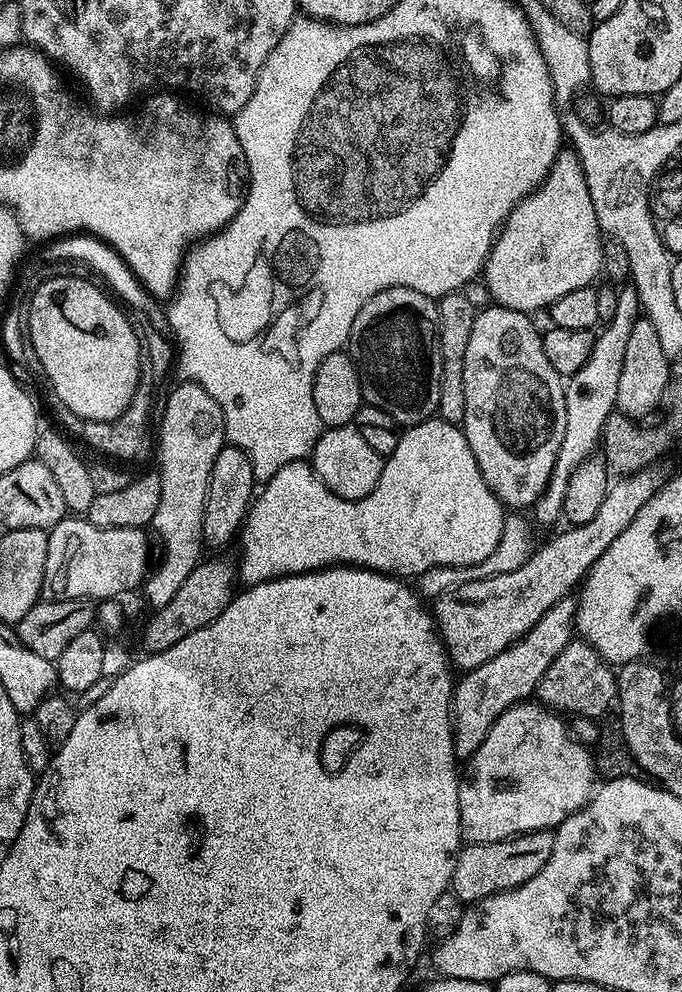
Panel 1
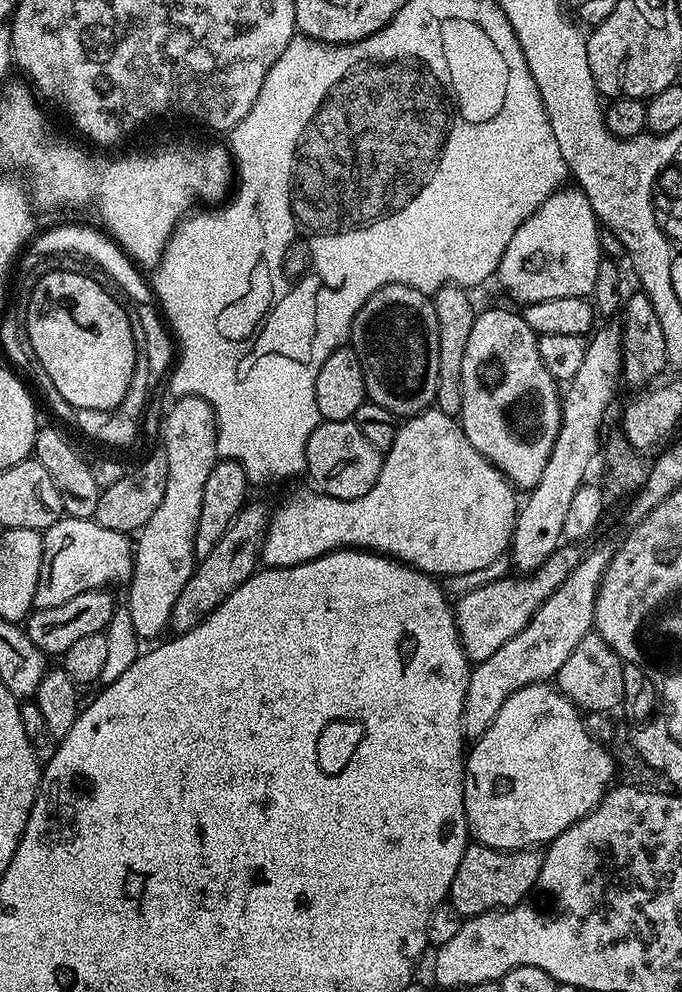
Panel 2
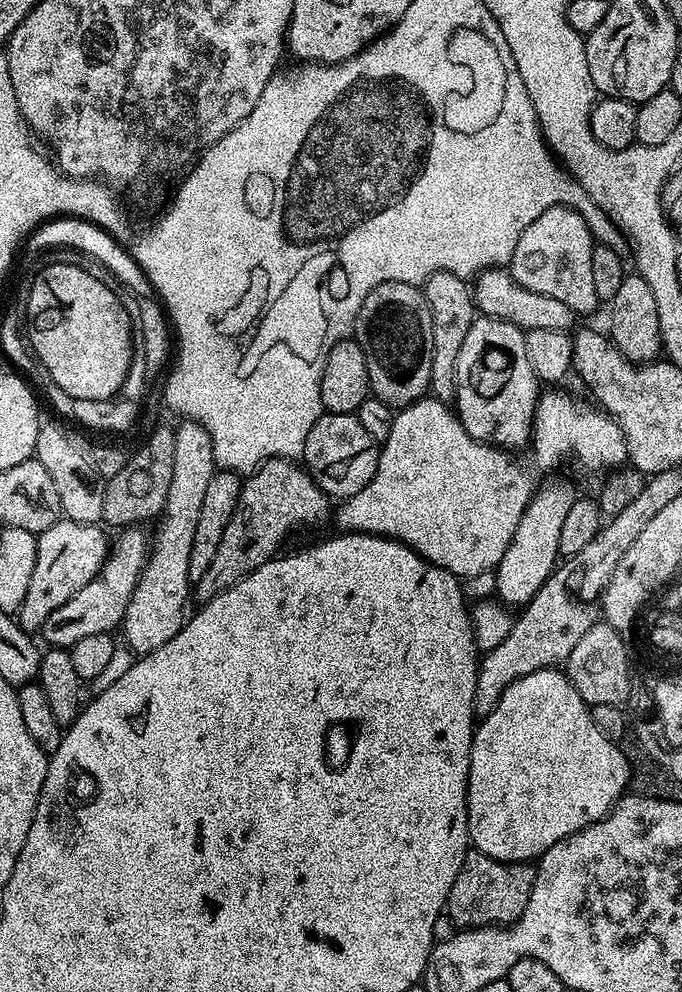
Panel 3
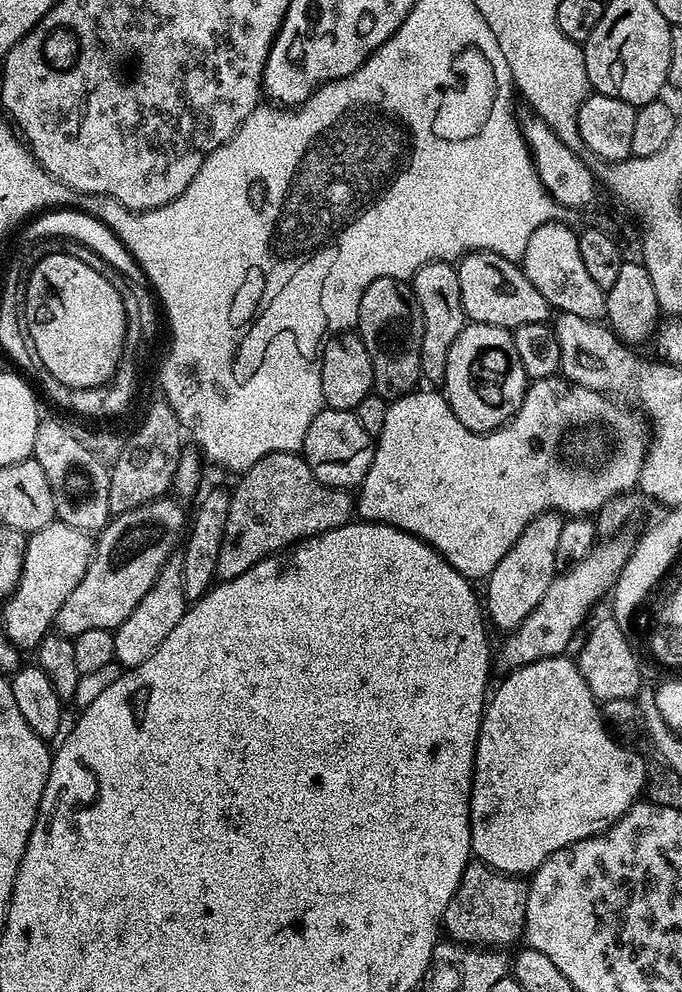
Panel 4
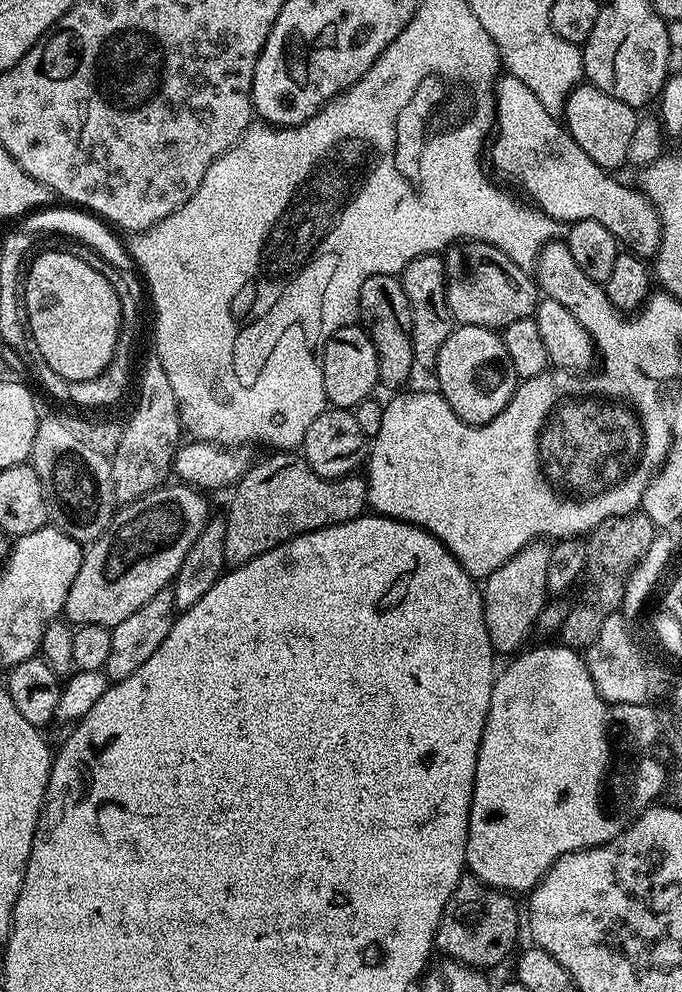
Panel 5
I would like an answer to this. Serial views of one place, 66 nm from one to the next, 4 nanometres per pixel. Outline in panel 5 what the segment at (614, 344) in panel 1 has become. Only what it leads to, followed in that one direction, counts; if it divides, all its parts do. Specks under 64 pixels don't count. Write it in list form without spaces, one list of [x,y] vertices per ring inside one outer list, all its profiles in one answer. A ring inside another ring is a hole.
[[[548,542],[530,543],[518,550],[518,554],[510,558],[510,562],[498,566],[498,570],[494,570],[494,574],[490,574],[483,581],[486,634],[490,634],[493,653],[516,654],[529,643],[528,635],[531,634],[532,628],[534,632],[537,627],[540,611],[544,609],[550,596],[546,586],[546,573],[550,567],[551,549],[552,544]]]

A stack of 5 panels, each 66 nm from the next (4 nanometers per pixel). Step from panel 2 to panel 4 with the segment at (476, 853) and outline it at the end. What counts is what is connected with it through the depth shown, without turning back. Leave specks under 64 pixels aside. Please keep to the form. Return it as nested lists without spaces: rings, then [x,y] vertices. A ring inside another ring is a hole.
[[[469,859],[466,870],[458,882],[458,890],[450,898],[444,911],[442,921],[443,931],[448,932],[449,941],[475,946],[481,950],[504,950],[507,944],[512,944],[523,937],[526,924],[526,902],[528,901],[528,884],[521,877],[508,876],[504,872],[496,872],[483,864],[481,860]]]

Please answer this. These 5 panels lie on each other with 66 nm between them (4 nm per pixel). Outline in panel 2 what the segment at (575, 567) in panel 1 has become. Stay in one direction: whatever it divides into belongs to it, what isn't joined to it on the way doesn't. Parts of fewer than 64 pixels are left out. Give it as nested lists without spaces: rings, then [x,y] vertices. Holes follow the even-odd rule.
[[[561,546],[546,558],[546,562],[531,574],[520,574],[513,578],[495,580],[486,586],[478,586],[478,590],[470,590],[470,594],[459,597],[455,601],[456,629],[460,632],[460,641],[469,661],[479,662],[490,658],[494,650],[504,643],[510,642],[518,630],[522,630],[534,618],[538,606],[564,584],[564,580],[578,566],[582,555],[576,546]]]

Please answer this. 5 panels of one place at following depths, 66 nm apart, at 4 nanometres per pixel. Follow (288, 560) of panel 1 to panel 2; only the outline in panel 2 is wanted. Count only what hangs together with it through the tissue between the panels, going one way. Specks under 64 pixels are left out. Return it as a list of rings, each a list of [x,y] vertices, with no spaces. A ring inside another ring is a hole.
[[[435,406],[429,408],[427,412],[420,412],[417,416],[405,419],[397,427],[396,437],[391,448],[383,453],[383,464],[381,473],[378,474],[378,480],[362,497],[353,500],[339,500],[324,495],[319,490],[308,488],[300,488],[297,492],[290,493],[271,513],[268,530],[264,534],[264,549],[260,552],[260,559],[267,567],[289,568],[295,564],[324,556],[328,552],[335,552],[337,548],[362,548],[370,552],[379,552],[382,556],[390,556],[393,560],[400,560],[403,564],[409,564],[411,568],[416,568],[419,572],[426,572],[430,576],[447,578],[458,574],[470,574],[474,570],[482,570],[486,566],[490,566],[490,562],[501,559],[509,551],[512,543],[512,531],[516,525],[518,511],[517,489],[512,487],[511,482],[487,458],[478,454],[478,450],[474,450],[474,446],[470,446],[470,438],[466,438],[464,429],[460,427],[459,419],[447,416],[445,412]]]

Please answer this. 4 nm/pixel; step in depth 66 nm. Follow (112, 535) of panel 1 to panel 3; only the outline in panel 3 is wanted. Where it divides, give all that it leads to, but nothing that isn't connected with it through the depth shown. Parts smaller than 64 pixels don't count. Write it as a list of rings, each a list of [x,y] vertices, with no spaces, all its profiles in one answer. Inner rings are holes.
[[[67,518],[60,519],[36,538],[36,561],[34,574],[30,577],[30,586],[26,589],[26,598],[18,613],[18,623],[29,634],[39,633],[40,624],[62,606],[86,582],[90,582],[100,573],[100,567],[108,559],[109,537],[104,537],[105,529],[95,524],[83,524]]]

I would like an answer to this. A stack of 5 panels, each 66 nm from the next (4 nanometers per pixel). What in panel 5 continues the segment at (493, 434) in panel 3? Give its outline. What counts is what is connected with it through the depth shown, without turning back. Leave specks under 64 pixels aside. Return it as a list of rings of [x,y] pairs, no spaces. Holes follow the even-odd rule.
[[[469,324],[453,327],[450,338],[442,342],[434,375],[440,395],[446,398],[454,414],[467,424],[485,424],[498,418],[516,393],[518,383],[517,374],[506,354],[503,335],[490,328]]]

